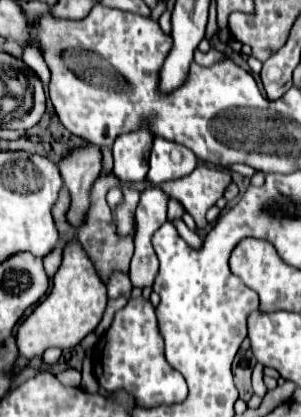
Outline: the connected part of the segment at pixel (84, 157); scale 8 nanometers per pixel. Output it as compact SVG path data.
M86 143L84 149L72 149L68 157L62 157L60 161L60 173L64 179L64 185L68 185L68 191L72 193L72 207L68 211L68 221L74 225L80 225L84 219L84 213L88 209L88 197L92 183L96 175L102 171L102 151L100 147Z

